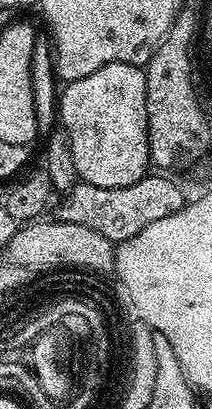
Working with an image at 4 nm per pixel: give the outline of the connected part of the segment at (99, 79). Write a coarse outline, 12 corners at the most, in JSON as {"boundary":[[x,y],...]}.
{"boundary":[[144,67],[67,84],[59,126],[83,182],[149,174]]}

